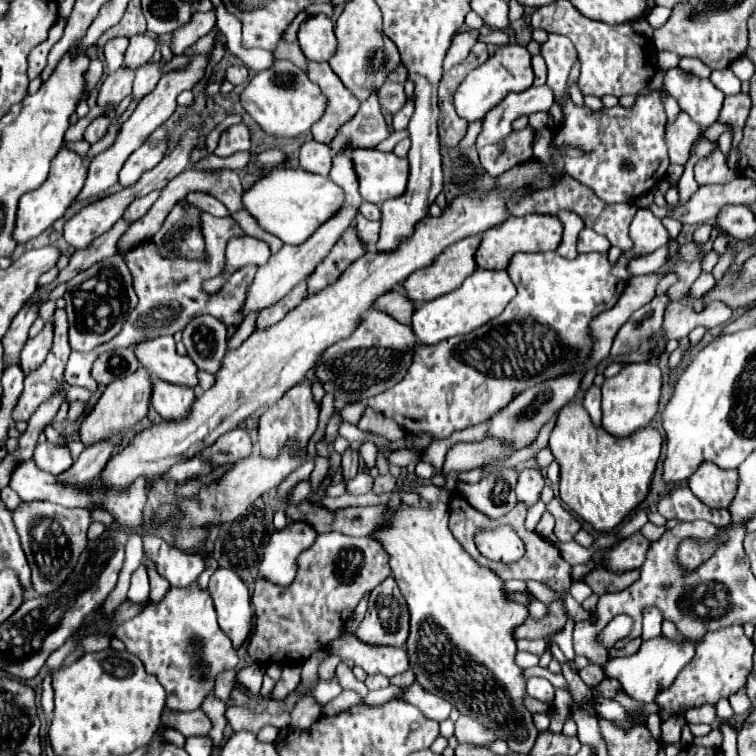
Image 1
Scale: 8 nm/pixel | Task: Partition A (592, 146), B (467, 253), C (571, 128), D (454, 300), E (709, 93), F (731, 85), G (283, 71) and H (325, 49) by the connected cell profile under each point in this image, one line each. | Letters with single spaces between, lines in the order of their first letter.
A C
B
D
E
F
G
H

